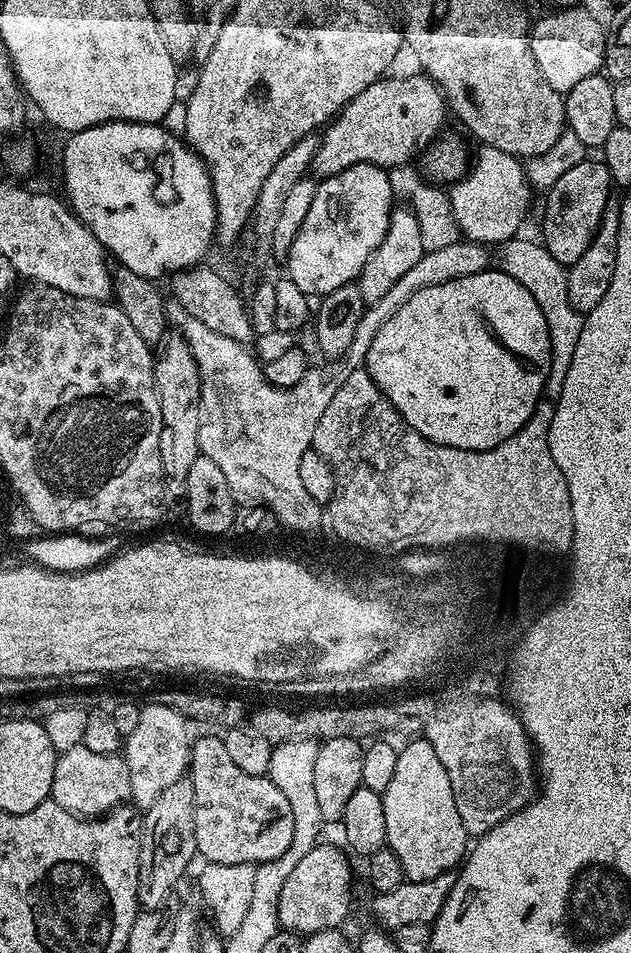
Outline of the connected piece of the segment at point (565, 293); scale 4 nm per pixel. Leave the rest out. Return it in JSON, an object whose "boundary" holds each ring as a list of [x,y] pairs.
{"boundary":[[[515,236],[499,245],[498,264],[499,271],[510,274],[515,281],[529,290],[543,317],[546,318],[547,330],[551,340],[551,366],[547,374],[545,395],[552,400],[559,399],[562,387],[565,385],[566,372],[573,360],[574,349],[581,338],[584,325],[583,315],[574,310],[569,304],[568,271],[567,267],[549,251],[545,250],[539,241],[524,240],[522,236]]]}

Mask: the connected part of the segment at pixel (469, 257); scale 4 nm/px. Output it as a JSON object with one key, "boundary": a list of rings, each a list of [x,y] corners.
{"boundary":[[[459,240],[451,246],[443,246],[430,252],[425,251],[423,258],[419,259],[410,270],[406,270],[398,278],[398,281],[394,282],[389,290],[386,290],[382,298],[365,307],[359,318],[358,326],[355,327],[354,338],[351,340],[345,355],[347,357],[360,356],[360,358],[366,358],[369,354],[370,344],[377,336],[381,326],[393,317],[418,290],[425,289],[426,286],[441,285],[442,282],[457,280],[459,277],[468,277],[470,274],[485,271],[489,267],[486,250],[487,247],[483,243]]]}

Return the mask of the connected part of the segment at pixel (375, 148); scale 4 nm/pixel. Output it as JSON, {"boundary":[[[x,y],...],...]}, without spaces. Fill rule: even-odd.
{"boundary":[[[423,73],[408,76],[383,76],[356,95],[345,108],[323,129],[319,137],[317,152],[313,156],[310,172],[313,177],[323,178],[333,176],[355,164],[377,164],[378,167],[389,170],[400,164],[407,164],[421,149],[432,143],[441,135],[441,126],[448,107],[443,91],[431,77]]]}

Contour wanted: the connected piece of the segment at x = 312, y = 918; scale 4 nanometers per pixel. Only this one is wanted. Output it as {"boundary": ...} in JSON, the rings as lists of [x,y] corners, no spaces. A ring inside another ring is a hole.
{"boundary":[[[317,843],[286,878],[278,898],[281,929],[297,934],[339,929],[348,916],[352,908],[352,868],[338,849],[324,843]]]}

